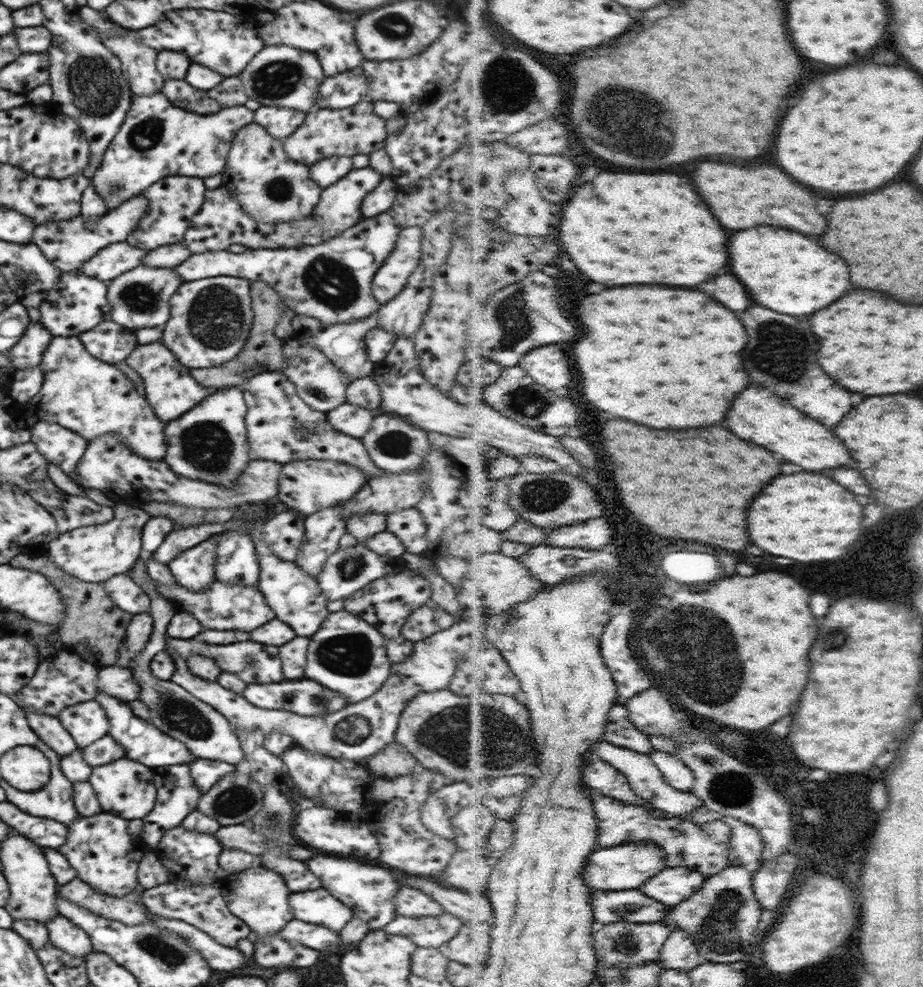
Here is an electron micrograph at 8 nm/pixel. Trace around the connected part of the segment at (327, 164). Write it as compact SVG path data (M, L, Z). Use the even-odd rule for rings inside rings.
M330 156L323 158L310 167L311 180L324 190L346 177L353 169L351 156Z

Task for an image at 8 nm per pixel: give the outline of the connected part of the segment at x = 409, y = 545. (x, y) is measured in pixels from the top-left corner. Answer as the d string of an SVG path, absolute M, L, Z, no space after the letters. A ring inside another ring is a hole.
M416 507L390 513L386 517L386 526L388 532L402 541L405 552L420 555L429 546L427 522Z

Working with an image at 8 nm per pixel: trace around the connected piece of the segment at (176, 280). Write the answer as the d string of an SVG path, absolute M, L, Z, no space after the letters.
M138 265L123 272L114 280L107 282L107 300L111 309L111 318L119 325L129 329L163 327L170 318L170 300L182 284L180 275L174 268Z

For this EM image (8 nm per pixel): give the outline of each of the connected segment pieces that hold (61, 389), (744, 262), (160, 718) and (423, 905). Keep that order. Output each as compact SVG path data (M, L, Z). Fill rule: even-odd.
M53 336L39 367L44 373L44 382L27 405L29 413L36 415L39 421L58 423L80 434L87 443L106 436L106 433L116 433L120 443L128 446L138 456L151 461L163 460L167 451L165 422L156 416L146 398L136 390L134 382L113 364L90 355L79 336Z
M760 226L736 234L732 238L732 262L734 272L758 302L792 316L812 316L826 310L854 286L850 264L840 254L830 252L802 232L776 226Z
M144 556L134 562L134 566L128 570L128 576L132 577L132 580L137 585L140 585L142 590L150 597L150 612L152 618L154 618L150 641L146 644L144 651L135 655L130 668L131 674L133 674L141 687L141 694L136 699L144 702L150 708L148 722L154 724L163 733L169 734L172 738L176 738L176 740L186 744L186 747L198 759L222 761L235 765L237 768L244 768L244 751L242 751L238 735L234 727L230 725L230 722L212 706L202 702L202 700L196 698L184 688L173 684L171 681L160 681L150 673L150 660L158 652L165 651L167 648L167 642L165 642L167 636L166 628L177 610L164 596L158 594L158 588L154 586L154 581L146 572Z
M400 888L394 896L396 914L400 916L438 916L442 914L442 906L430 900L426 894L414 888Z

